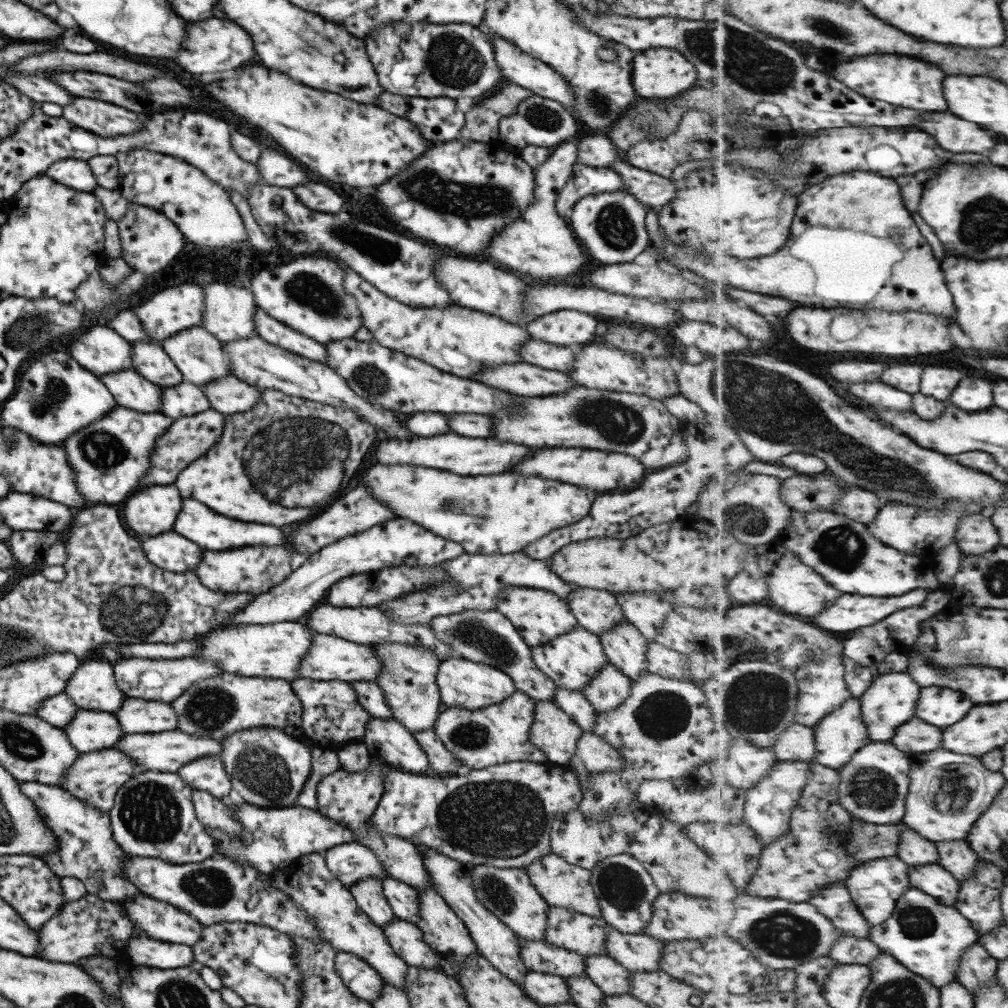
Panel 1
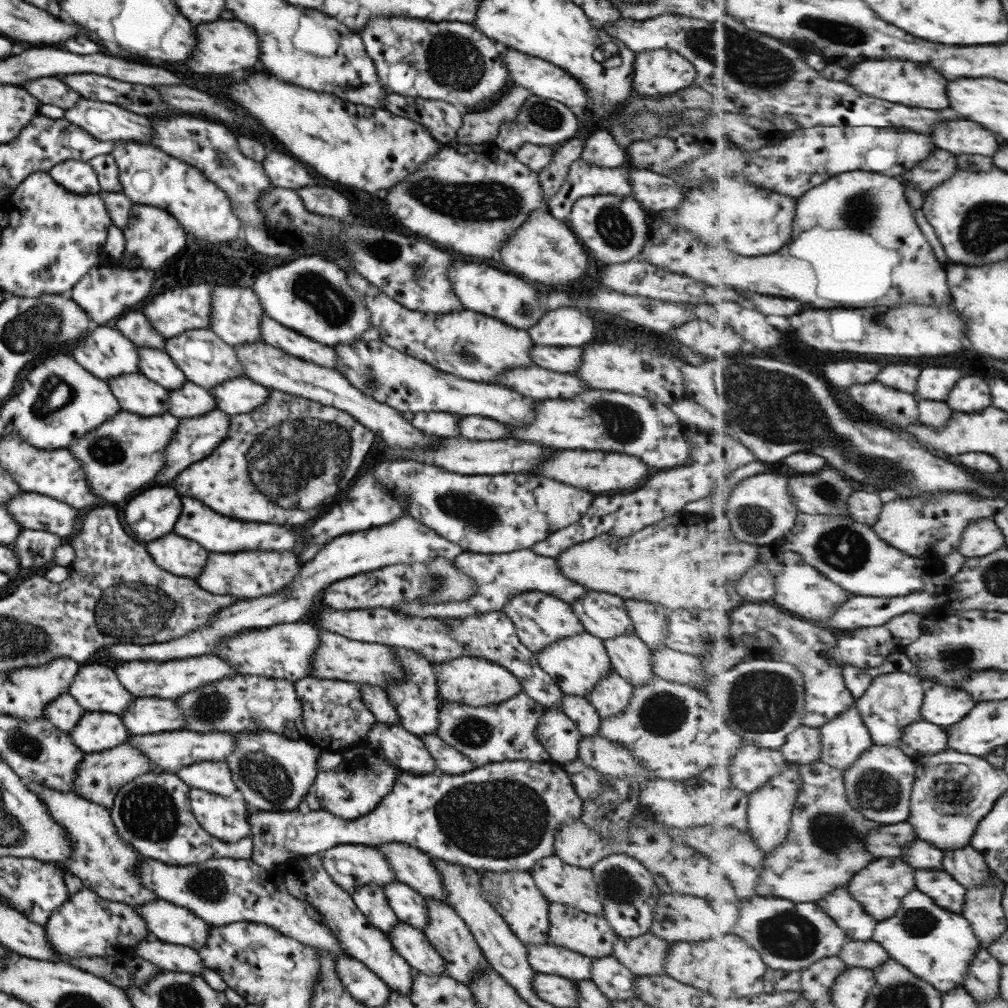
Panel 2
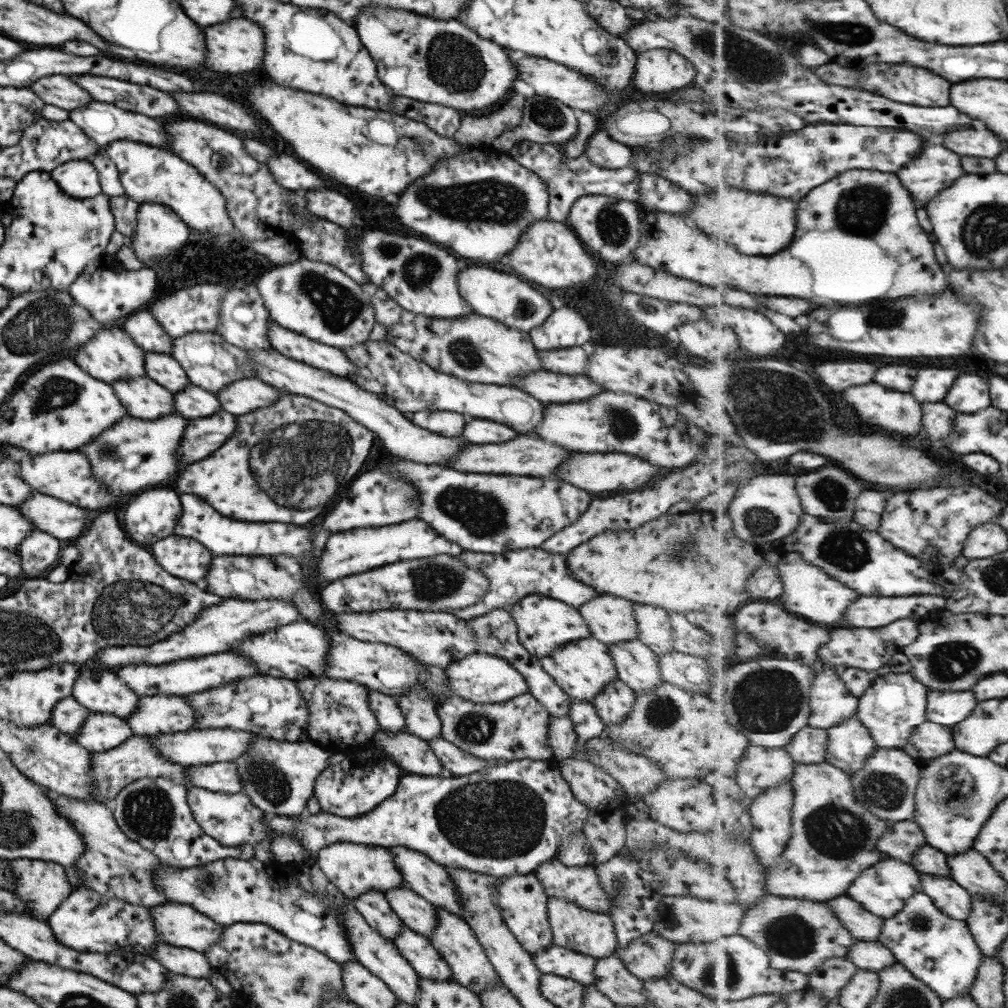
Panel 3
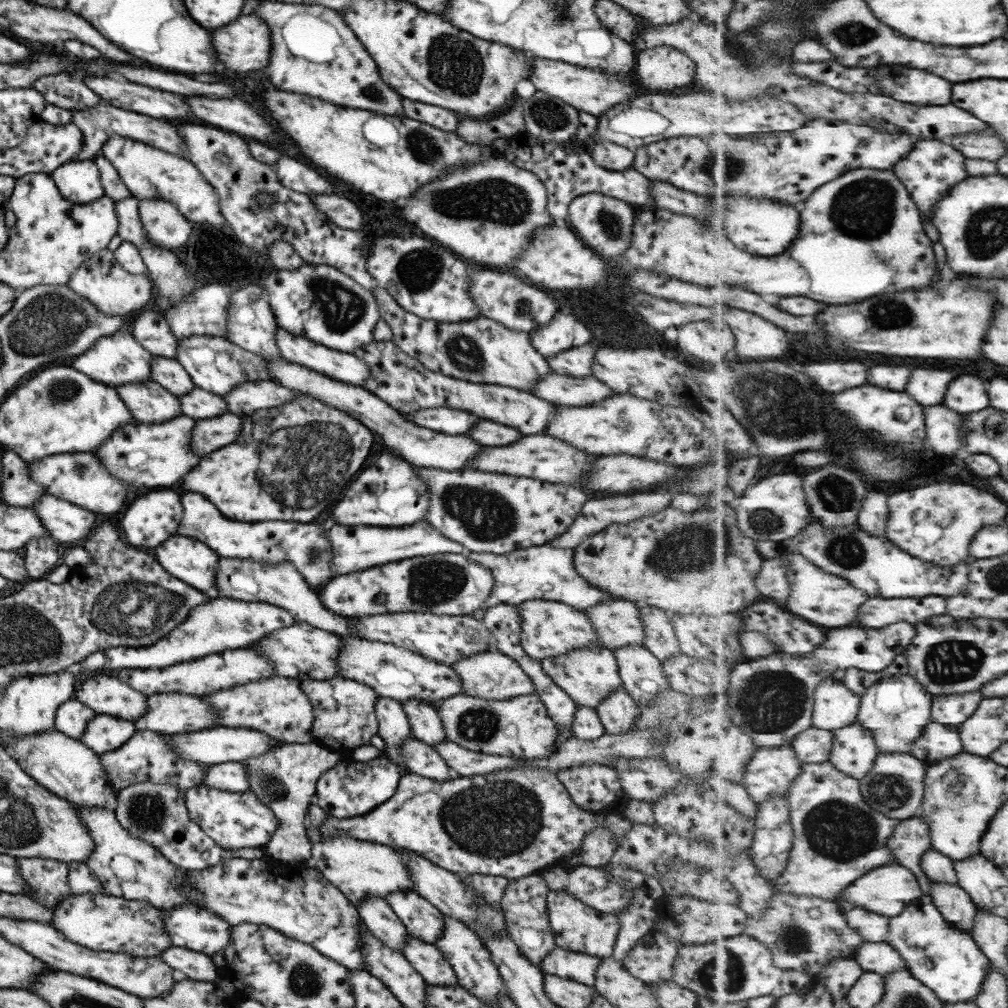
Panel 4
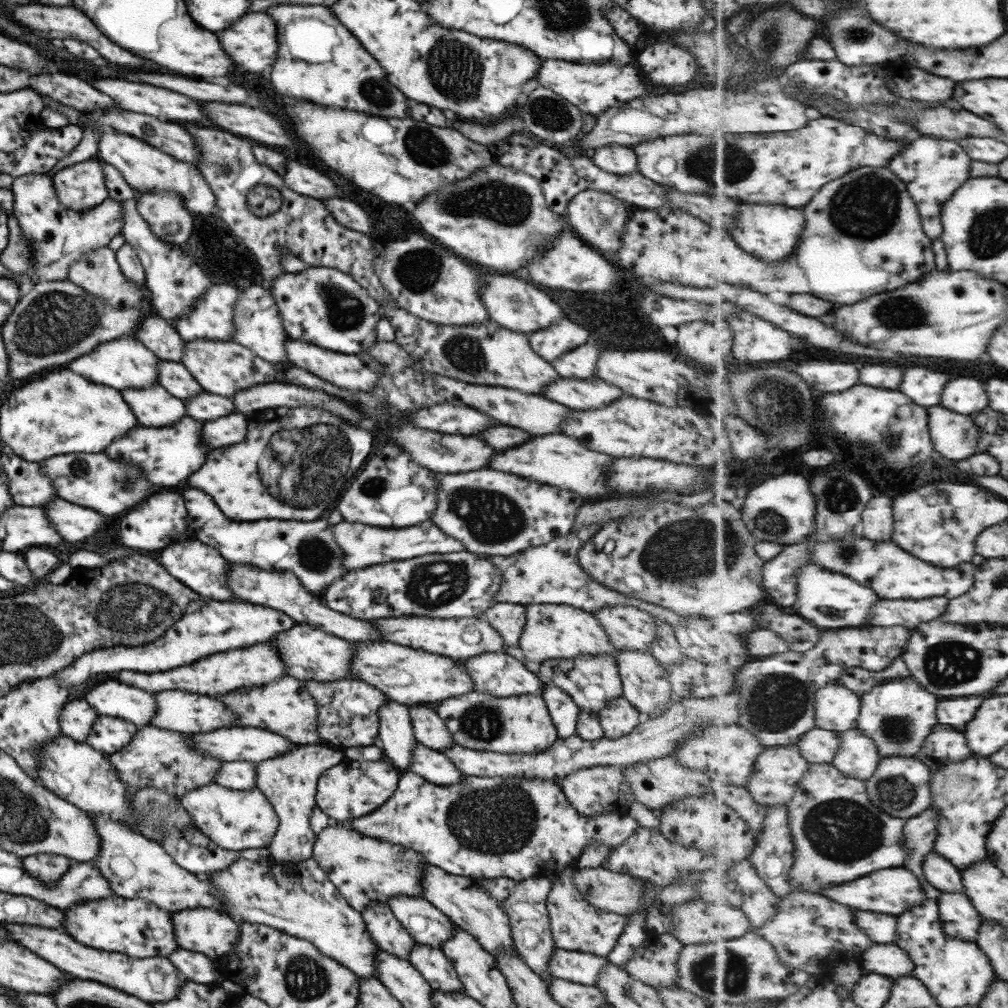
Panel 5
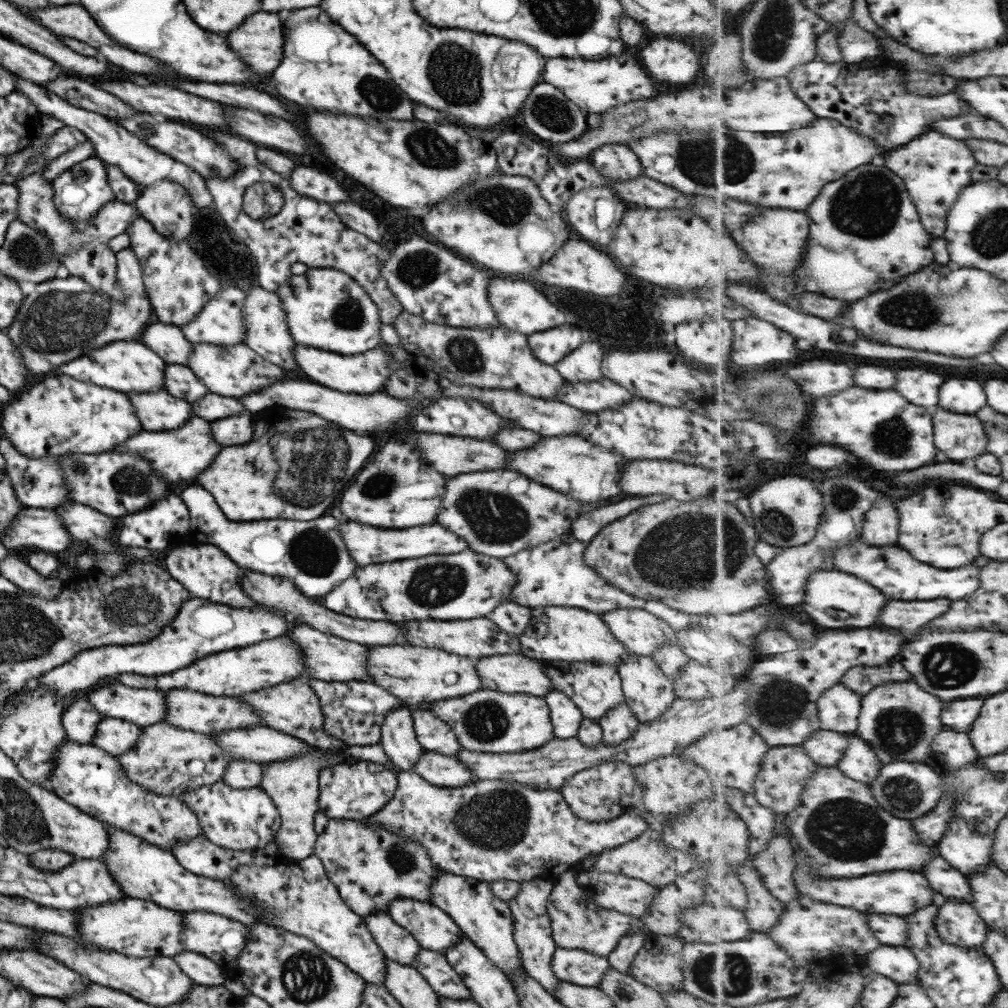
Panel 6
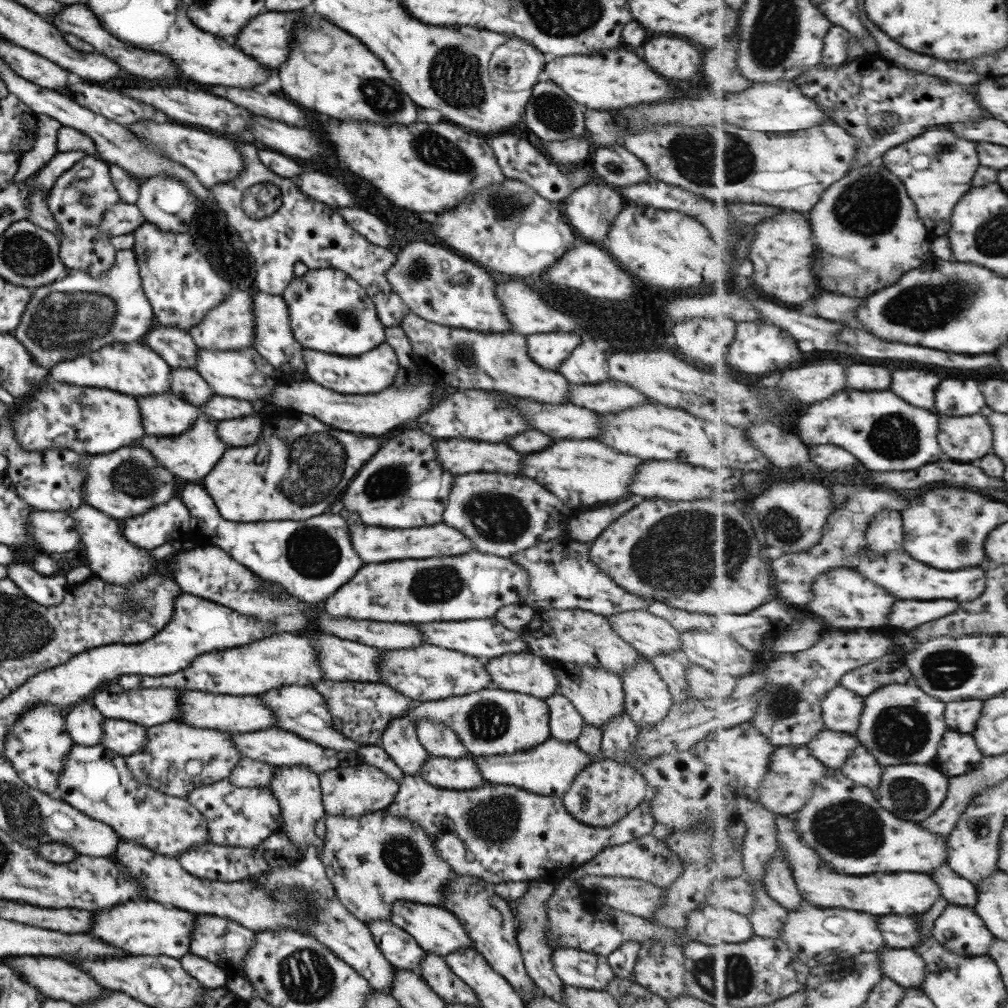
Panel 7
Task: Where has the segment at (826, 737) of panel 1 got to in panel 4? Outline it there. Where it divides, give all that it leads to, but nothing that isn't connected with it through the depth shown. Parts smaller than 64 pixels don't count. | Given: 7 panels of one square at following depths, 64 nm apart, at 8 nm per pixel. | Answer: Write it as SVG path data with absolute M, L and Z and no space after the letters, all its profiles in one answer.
M855 722L847 728L834 730L834 734L830 762L841 772L862 781L874 770L881 755L871 730Z

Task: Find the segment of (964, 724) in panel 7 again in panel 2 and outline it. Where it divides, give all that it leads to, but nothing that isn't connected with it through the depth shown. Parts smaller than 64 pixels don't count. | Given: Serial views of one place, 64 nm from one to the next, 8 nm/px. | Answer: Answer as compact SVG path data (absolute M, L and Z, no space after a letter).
M932 684L926 689L923 703L923 720L938 726L951 726L961 722L976 701L970 692L953 690L955 687Z

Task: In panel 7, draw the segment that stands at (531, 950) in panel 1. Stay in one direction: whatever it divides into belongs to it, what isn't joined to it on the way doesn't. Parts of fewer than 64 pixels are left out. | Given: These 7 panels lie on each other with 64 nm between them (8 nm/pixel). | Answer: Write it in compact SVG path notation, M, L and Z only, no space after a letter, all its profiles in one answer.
M558 948L550 956L552 969L565 987L605 991L614 975L606 957L574 948Z

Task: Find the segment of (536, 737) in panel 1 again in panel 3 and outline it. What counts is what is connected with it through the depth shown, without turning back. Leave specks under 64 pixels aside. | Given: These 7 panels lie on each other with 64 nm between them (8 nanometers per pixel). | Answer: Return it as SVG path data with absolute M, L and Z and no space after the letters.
M550 716L549 728L547 728L547 741L549 741L549 747L551 747L552 759L556 763L571 757L575 742L578 740L568 717L555 718L555 716Z

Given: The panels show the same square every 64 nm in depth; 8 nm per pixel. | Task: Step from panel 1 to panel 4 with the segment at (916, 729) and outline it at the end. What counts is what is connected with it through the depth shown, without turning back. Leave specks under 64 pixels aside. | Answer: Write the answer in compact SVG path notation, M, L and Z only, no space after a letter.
M931 722L926 734L915 744L912 756L928 763L941 761L957 754L963 754L965 747L961 744L961 738L957 732L949 730L943 724Z

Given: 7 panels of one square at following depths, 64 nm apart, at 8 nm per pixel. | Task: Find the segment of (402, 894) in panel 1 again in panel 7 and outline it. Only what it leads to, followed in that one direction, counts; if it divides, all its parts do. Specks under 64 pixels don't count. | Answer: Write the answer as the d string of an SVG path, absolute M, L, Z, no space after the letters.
M396 900L391 903L388 918L395 926L402 928L424 950L425 953L441 955L462 948L471 948L472 940L466 935L462 924L447 909L435 905L419 904L411 901Z

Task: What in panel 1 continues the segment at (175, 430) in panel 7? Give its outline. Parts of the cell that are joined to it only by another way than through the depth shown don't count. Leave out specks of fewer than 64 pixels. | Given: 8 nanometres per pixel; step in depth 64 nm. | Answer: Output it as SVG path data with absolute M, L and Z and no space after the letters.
M123 370L98 378L111 393L117 406L140 413L158 412L160 387L143 379L137 372Z

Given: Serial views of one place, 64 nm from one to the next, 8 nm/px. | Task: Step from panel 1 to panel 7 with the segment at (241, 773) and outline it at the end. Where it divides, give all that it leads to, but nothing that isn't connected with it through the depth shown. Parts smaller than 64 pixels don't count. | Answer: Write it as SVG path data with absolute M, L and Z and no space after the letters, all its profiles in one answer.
M303 765L293 767L275 766L275 772L273 772L271 782L267 787L268 790L271 790L272 796L279 805L282 821L279 831L299 849L299 853L303 853L305 848L315 847L321 842L320 838L314 833L314 824L316 820L325 816L320 797L318 776L309 772L309 768L303 767Z

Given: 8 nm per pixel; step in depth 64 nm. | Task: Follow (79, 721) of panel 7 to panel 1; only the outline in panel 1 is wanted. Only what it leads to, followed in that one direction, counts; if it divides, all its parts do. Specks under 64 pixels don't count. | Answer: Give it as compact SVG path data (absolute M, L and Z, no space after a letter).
M65 693L41 700L39 708L35 708L35 716L47 724L63 730L71 718L75 716L77 707Z

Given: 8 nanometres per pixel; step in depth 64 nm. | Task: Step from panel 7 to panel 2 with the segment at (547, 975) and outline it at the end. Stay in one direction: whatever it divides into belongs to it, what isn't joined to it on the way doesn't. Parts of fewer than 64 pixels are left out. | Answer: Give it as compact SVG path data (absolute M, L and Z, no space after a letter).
M478 871L480 892L486 901L507 923L510 931L524 944L525 948L534 944L548 943L548 900L535 886L528 871L493 872Z

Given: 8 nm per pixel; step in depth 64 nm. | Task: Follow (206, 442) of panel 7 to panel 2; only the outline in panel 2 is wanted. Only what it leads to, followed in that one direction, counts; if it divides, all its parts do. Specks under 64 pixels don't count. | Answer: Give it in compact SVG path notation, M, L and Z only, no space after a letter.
M121 409L91 432L71 441L66 449L78 460L90 492L111 505L145 484L155 484L155 475L163 467L163 448L169 444L178 422L166 412L144 417Z

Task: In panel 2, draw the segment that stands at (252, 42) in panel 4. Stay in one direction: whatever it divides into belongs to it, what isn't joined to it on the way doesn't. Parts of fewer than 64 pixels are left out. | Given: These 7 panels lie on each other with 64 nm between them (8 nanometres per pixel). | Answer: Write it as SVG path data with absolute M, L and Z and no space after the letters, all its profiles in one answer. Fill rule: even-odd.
M215 20L211 24L197 24L195 26L195 38L197 38L197 48L193 56L187 60L189 70L197 74L225 74L241 68L251 68L257 62L259 50L257 50L258 40L251 28L241 24L238 20ZM257 42L257 44L255 44ZM257 52L257 54L255 54Z

